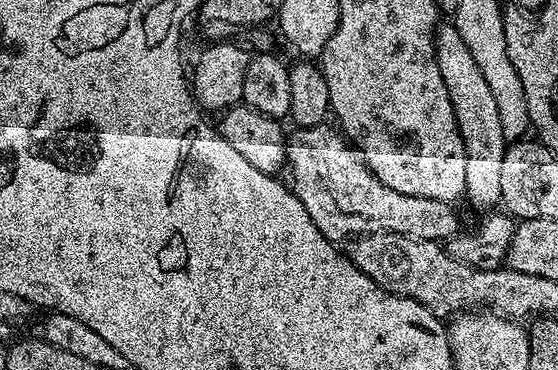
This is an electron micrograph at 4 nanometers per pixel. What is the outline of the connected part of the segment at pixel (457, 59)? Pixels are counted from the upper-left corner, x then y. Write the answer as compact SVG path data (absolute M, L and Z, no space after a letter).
M443 21L436 26L435 60L437 69L441 69L441 81L445 81L453 117L465 149L463 195L473 206L480 207L483 213L490 212L500 206L503 198L503 162L508 148L501 133L501 113L497 113L497 101L485 77L481 77L481 69L477 69L461 33L457 33L454 22Z

